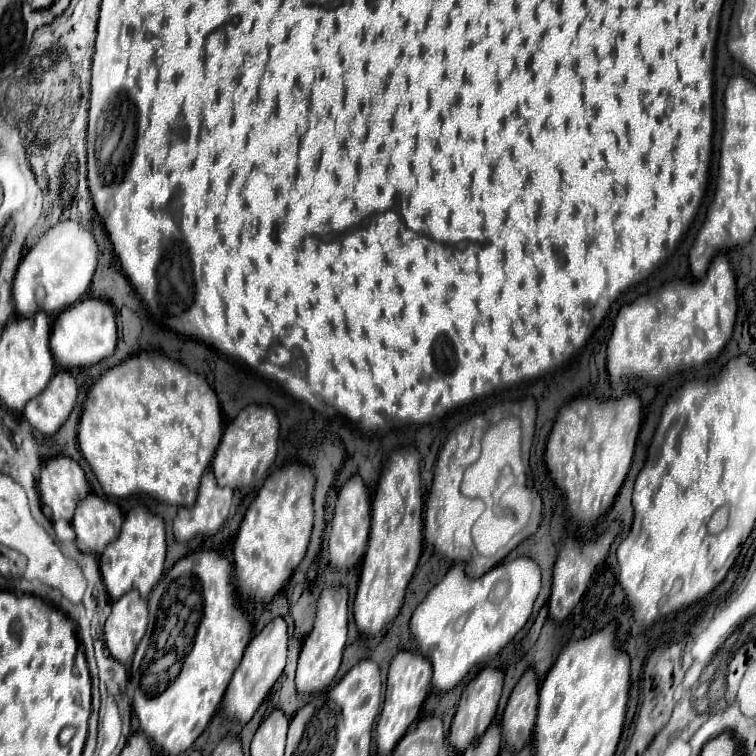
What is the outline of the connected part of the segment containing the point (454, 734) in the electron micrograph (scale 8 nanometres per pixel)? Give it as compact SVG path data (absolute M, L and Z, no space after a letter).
M493 667L481 669L477 673L477 677L465 685L461 699L459 699L459 705L457 705L457 713L455 713L451 729L449 729L449 741L451 741L451 745L455 745L457 751L463 751L475 737L485 733L485 729L489 727L489 723L495 717L501 689L503 689L503 671L493 669Z

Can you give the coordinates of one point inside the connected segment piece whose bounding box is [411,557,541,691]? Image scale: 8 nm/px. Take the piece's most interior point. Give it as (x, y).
(462, 622)

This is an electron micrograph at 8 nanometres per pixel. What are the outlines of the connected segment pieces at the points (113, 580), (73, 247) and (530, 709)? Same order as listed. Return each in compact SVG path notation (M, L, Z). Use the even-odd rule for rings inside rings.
M137 505L133 507L125 521L119 537L107 545L107 549L101 555L101 575L103 583L109 591L109 597L115 601L123 593L137 589L143 599L149 597L151 589L157 585L157 581L163 575L163 561L165 561L165 521L157 515L151 513L147 507Z
M71 219L59 221L37 241L37 245L33 245L27 251L27 255L23 257L23 261L17 269L15 285L13 285L13 301L15 301L17 315L29 317L39 309L45 309L49 315L53 315L53 313L59 313L59 311L67 309L69 305L77 303L87 293L95 267L97 267L97 243L93 239L93 233L89 229L85 229L83 225L79 225L77 221L71 221Z
M527 669L523 677L517 681L501 719L503 741L511 745L513 751L519 751L525 743L529 743L533 735L539 703L537 693L539 693L539 679L533 669Z

